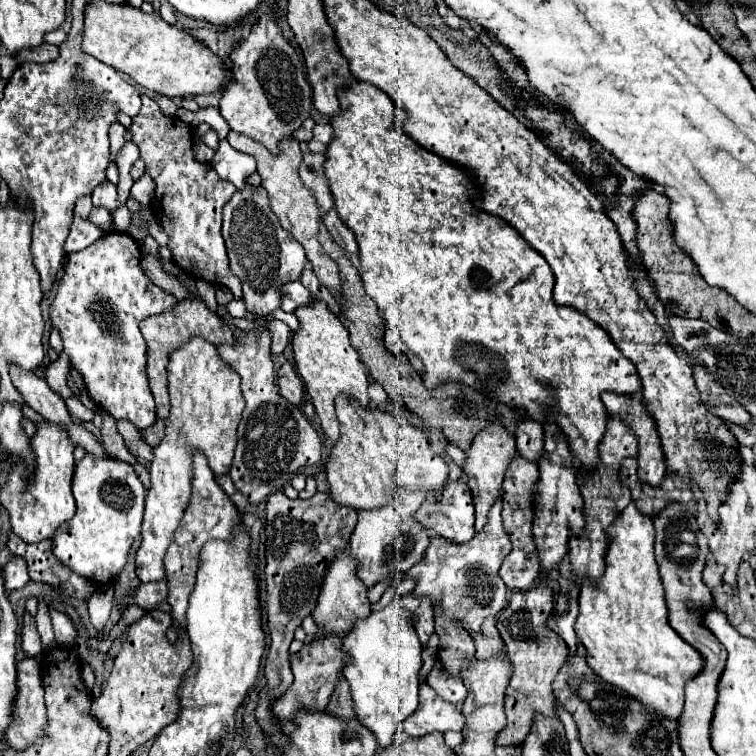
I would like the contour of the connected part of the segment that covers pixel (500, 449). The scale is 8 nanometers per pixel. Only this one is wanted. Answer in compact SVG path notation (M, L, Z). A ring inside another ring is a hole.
M495 425L483 429L475 439L471 449L467 451L467 463L463 473L469 477L469 489L473 493L473 503L475 503L475 533L481 533L487 521L487 513L493 507L493 503L501 497L503 491L503 481L505 481L505 471L511 465L511 461L517 457L517 445L515 437L507 433L507 429L499 429Z

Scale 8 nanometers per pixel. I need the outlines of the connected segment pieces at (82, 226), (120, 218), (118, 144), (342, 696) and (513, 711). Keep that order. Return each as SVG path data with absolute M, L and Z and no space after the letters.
M75 215L73 223L71 223L71 233L69 233L67 241L65 241L65 253L85 249L93 241L97 241L101 235L103 235L103 231L97 225L93 225L91 221L81 219L81 217Z
M121 203L121 205L115 209L113 221L115 221L115 231L127 233L127 221L129 221L129 209L127 209L127 203Z
M115 123L115 125L111 125L111 157L117 161L117 155L119 155L119 151L121 151L121 147L125 145L125 127L121 125L121 123Z
M345 677L339 679L339 685L335 687L335 693L331 697L331 703L327 705L327 713L331 713L337 719L351 719L353 709L351 709L351 695L349 695L349 685Z
M545 583L529 591L517 591L511 595L507 607L497 617L497 629L505 643L509 663L513 667L513 675L505 693L507 725L497 735L497 745L521 745L531 731L531 723L535 715L559 719L555 711L557 699L553 693L553 681L555 681L555 675L565 665L567 647L563 639L547 627L547 619L553 611L551 595L553 591Z

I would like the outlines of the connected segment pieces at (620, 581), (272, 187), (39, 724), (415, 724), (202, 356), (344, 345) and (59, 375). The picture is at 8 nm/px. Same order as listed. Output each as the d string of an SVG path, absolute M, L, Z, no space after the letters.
M629 503L615 521L615 525L609 527L609 553L605 557L605 575L595 587L589 581L583 581L579 593L579 617L575 623L575 633L587 649L587 663L599 677L635 697L645 709L679 723L685 701L685 683L691 681L691 677L697 677L703 671L705 663L703 657L669 625L665 591L657 573L653 553L653 539L653 519L643 517L637 507Z
M229 131L227 135L227 141L233 149L241 151L241 153L247 153L247 155L253 155L255 161L257 161L257 171L261 175L261 185L267 189L269 193L269 203L271 203L271 209L273 213L279 217L283 229L291 231L293 237L297 237L297 241L305 247L305 253L307 253L307 259L319 279L319 283L323 287L327 287L337 299L343 299L341 297L341 283L339 283L339 265L323 251L317 235L319 235L319 225L321 225L321 209L315 201L315 195L313 191L299 179L299 165L303 161L303 153L299 149L299 143L295 141L295 137L291 141L283 141L283 149L279 155L273 155L269 153L263 145L259 145L257 141L251 141L249 137L243 137L241 133L235 133L235 131Z
M23 659L17 663L19 673L19 697L15 703L15 721L5 733L7 743L23 751L31 747L37 739L47 739L47 709L45 709L45 689L41 669L33 659Z
M421 683L417 711L403 721L403 731L411 737L423 737L433 731L461 731L463 715L455 705L443 701L427 683Z
M193 337L187 345L179 347L169 357L169 395L171 415L165 421L165 437L155 447L155 459L149 467L151 489L147 491L145 517L141 531L141 547L137 549L137 577L141 583L163 581L163 557L175 539L175 531L183 521L185 509L191 501L193 455L199 451L207 457L211 471L217 477L227 475L233 465L237 445L237 425L245 409L239 389L239 375L223 365L217 347L201 337Z
M313 301L311 305L295 311L299 319L299 331L293 335L293 351L295 351L295 365L297 373L305 383L307 393L315 405L315 411L321 421L323 433L337 443L341 435L341 423L335 417L335 399L345 393L353 397L359 405L369 407L369 377L365 365L359 361L357 351L351 347L349 331L343 323L327 309L323 301Z
M61 353L59 359L47 367L47 373L45 373L47 375L47 383L51 385L51 389L55 389L63 399L67 399L67 397L73 395L71 389L69 389L69 385L67 385L69 371L71 371L69 369L69 359L67 359L65 353Z

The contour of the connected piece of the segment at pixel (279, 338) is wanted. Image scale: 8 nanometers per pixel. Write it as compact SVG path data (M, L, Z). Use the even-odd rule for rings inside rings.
M275 319L275 321L271 321L269 333L271 333L271 351L273 351L275 355L283 353L283 349L285 349L287 343L289 343L289 335L291 335L289 327L287 327L283 321L277 321L277 319Z

